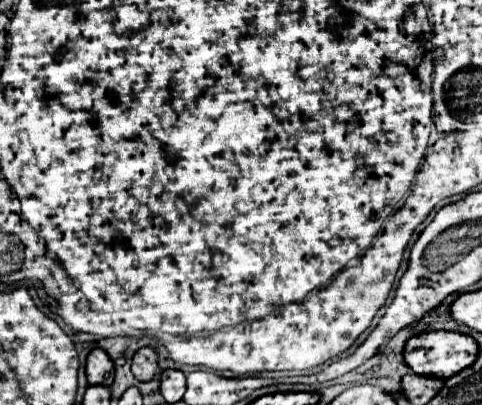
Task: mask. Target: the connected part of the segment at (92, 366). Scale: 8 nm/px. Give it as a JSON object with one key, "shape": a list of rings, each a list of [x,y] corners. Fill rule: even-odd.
{"shape":[[[93,349],[87,357],[87,379],[91,385],[111,385],[115,379],[115,365],[103,349]]]}

